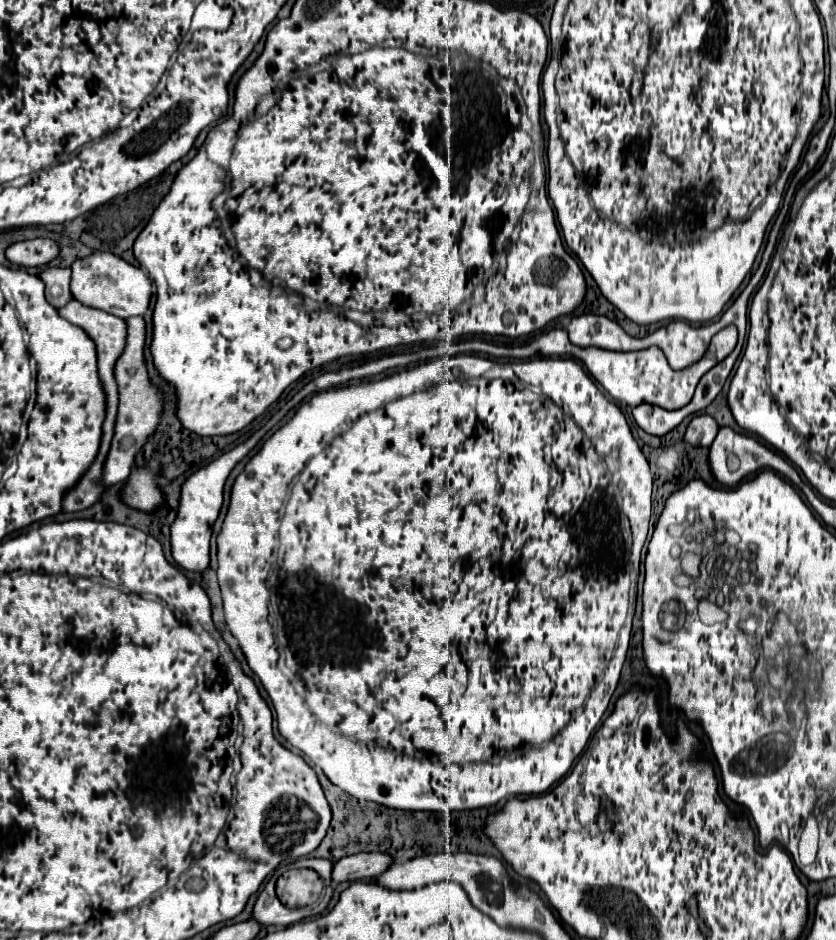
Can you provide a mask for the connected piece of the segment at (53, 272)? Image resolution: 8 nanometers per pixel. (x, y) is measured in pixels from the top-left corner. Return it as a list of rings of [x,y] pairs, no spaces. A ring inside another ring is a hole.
[[[46,268],[38,274],[38,278],[46,284],[46,300],[54,306],[60,308],[68,300],[72,300],[70,294],[70,268]]]

